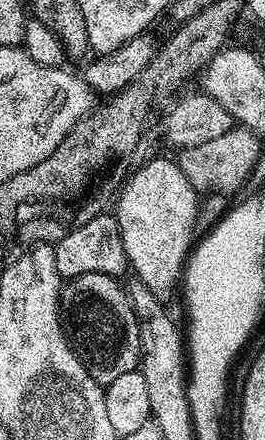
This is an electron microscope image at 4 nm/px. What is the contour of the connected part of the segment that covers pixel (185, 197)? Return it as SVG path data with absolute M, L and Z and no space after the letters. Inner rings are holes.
M159 157L156 161L147 161L127 182L119 193L119 234L125 243L125 255L129 262L130 272L136 273L138 284L149 287L153 295L160 299L167 296L175 289L175 284L180 284L185 273L185 262L193 249L195 237L195 220L199 217L199 201L189 180L178 169L176 162Z

